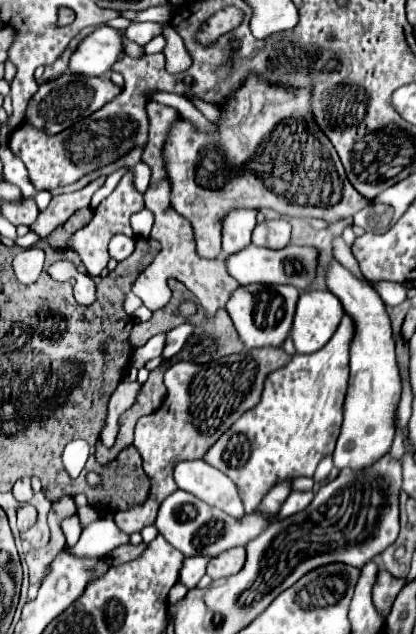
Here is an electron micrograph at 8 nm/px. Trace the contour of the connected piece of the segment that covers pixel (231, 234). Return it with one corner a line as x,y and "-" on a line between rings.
235,209
222,221
223,255
233,255
251,243
251,233
255,229
255,209

